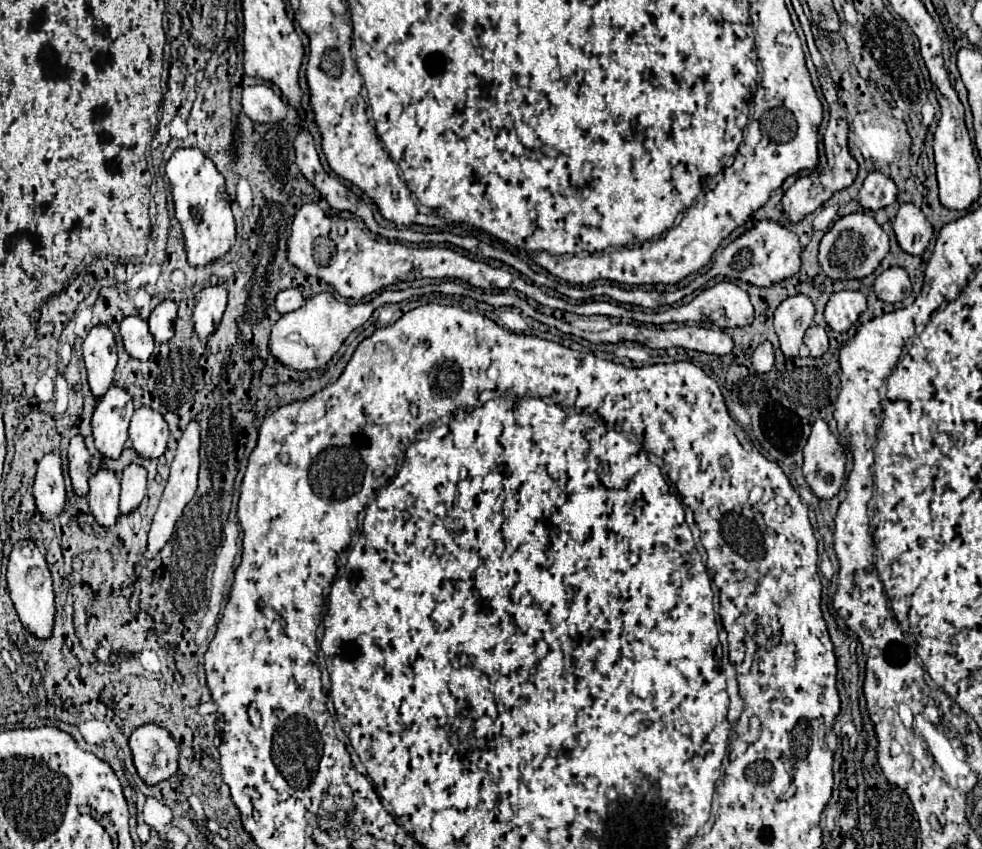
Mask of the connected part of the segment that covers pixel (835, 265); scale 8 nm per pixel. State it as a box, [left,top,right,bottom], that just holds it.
[818,212,890,280]

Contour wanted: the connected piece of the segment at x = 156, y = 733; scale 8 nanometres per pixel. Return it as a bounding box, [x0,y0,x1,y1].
[130,722,180,784]

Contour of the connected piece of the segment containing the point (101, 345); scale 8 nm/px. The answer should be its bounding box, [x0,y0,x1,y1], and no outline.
[82,324,118,398]

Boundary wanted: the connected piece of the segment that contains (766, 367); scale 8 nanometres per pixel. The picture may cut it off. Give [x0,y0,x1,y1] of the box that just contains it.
[752,342,774,372]

